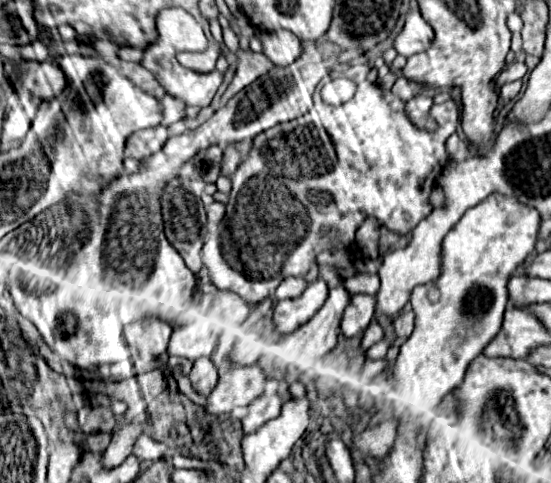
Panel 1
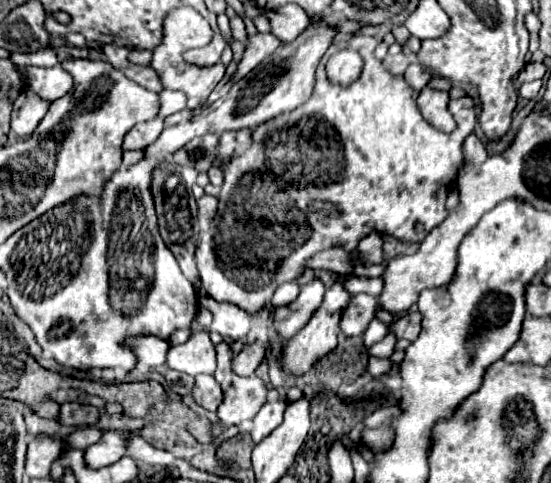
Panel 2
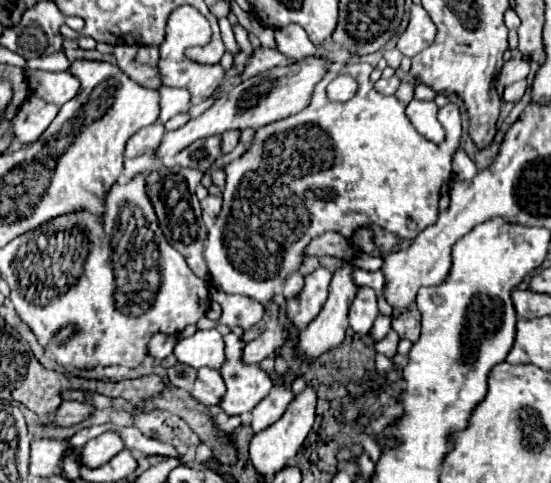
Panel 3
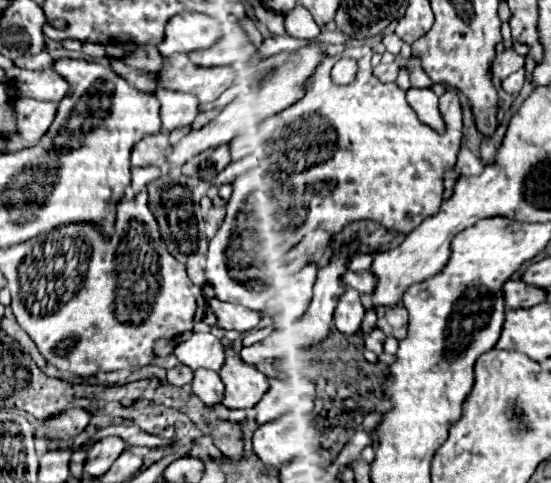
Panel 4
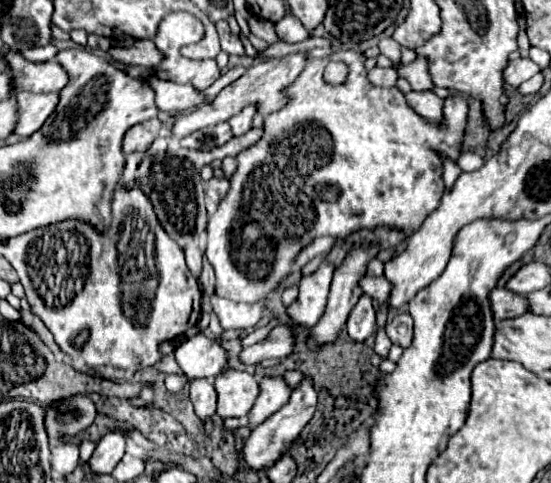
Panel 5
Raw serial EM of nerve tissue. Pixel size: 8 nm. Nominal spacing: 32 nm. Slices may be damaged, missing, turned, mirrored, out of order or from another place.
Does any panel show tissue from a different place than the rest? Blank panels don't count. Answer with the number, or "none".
none

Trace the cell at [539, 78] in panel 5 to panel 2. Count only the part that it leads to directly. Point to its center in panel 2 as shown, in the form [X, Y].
[530, 90]

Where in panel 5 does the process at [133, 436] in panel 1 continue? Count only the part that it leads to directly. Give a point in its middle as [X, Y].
[111, 449]

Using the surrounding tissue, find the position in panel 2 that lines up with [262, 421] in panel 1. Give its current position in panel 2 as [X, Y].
[269, 431]

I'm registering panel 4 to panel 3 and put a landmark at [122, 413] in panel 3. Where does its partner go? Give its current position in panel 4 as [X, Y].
[126, 414]

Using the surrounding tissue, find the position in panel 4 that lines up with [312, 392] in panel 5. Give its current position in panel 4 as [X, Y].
[309, 382]

